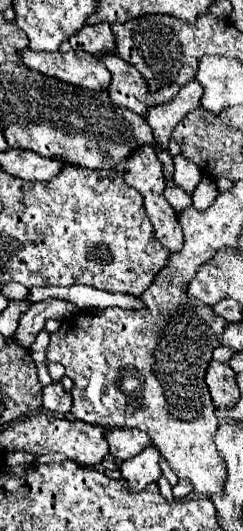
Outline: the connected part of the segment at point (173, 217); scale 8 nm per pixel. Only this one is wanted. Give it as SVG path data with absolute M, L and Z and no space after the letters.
M141 144L139 148L135 148L135 152L131 152L131 156L127 156L127 160L121 160L115 166L117 174L125 180L125 184L129 184L131 188L135 188L137 192L141 192L143 196L143 208L145 214L149 216L151 224L153 224L153 234L159 240L159 244L167 250L167 252L177 252L183 246L183 232L181 226L177 222L177 214L175 210L167 204L167 200L163 198L163 188L165 188L165 180L163 180L163 172L161 172L161 162L157 160L155 148L151 144Z

